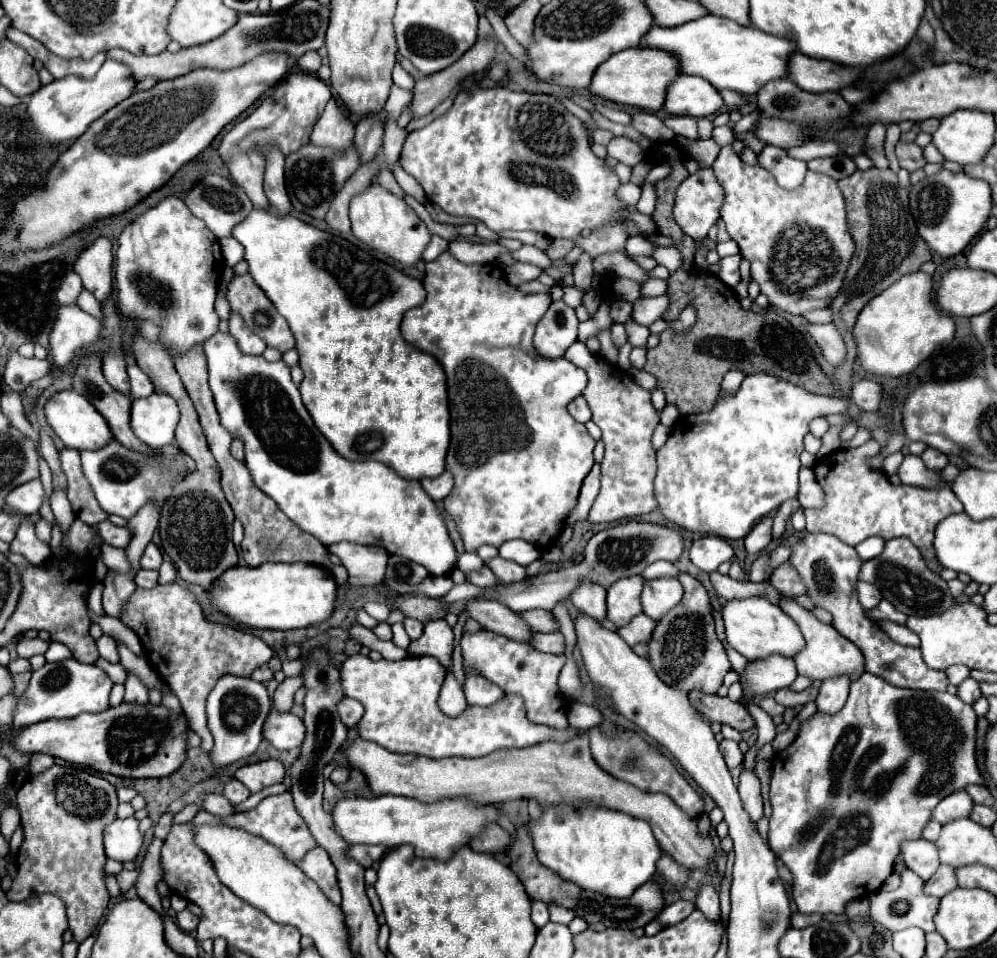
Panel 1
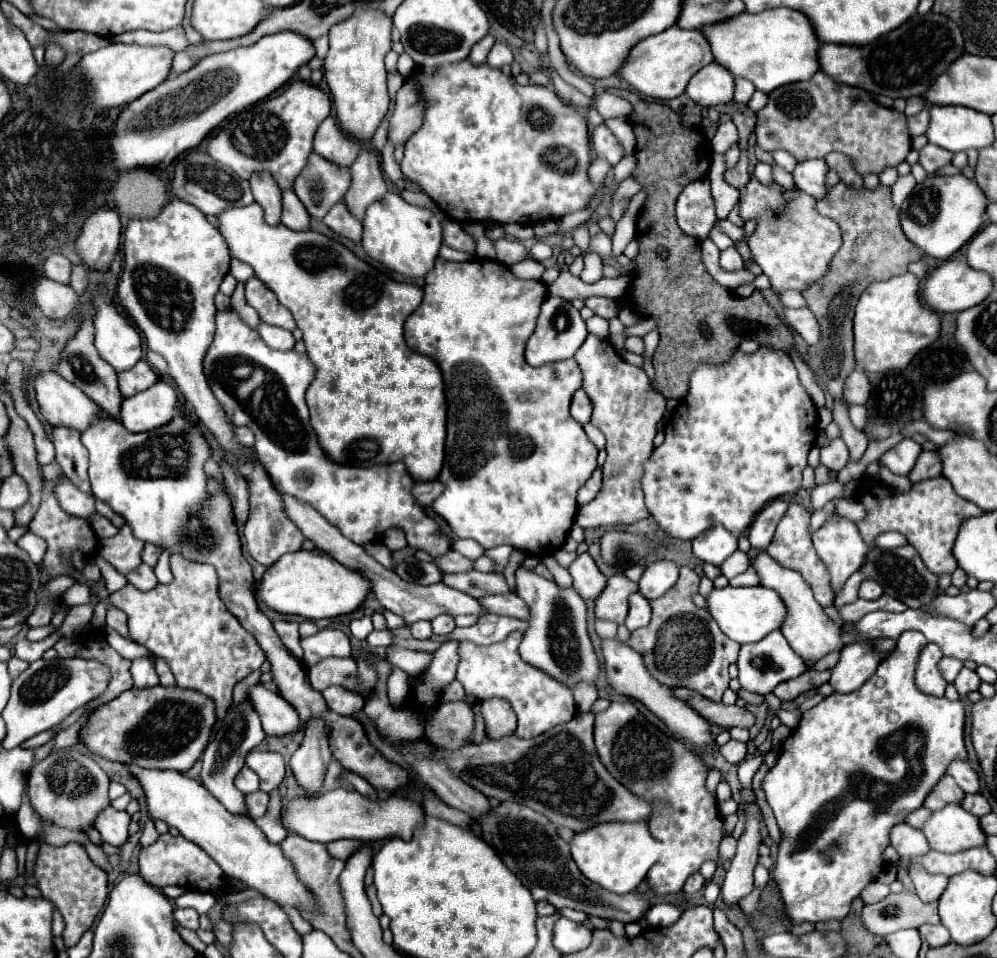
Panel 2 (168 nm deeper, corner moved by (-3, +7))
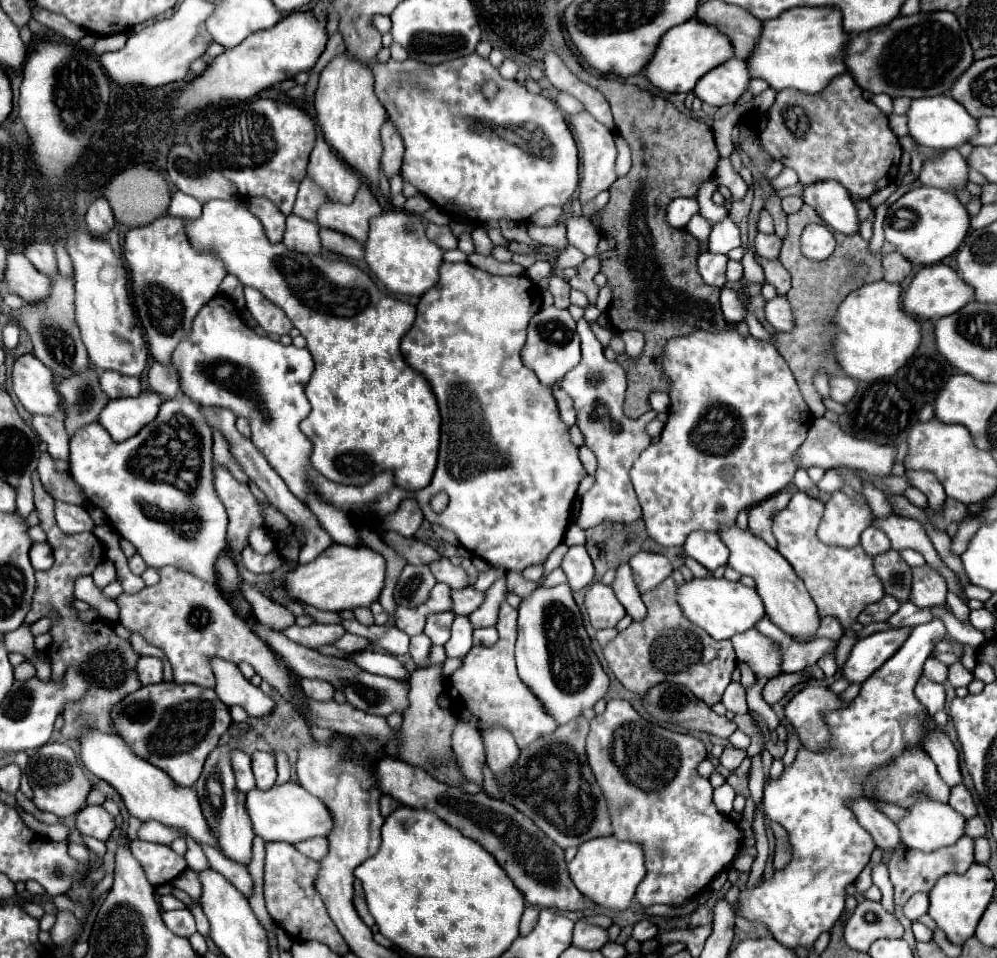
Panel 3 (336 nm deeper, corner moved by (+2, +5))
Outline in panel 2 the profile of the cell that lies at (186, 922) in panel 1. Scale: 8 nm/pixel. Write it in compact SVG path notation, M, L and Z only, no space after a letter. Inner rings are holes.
M175 909L175 921L191 931L199 929L199 913L195 909Z

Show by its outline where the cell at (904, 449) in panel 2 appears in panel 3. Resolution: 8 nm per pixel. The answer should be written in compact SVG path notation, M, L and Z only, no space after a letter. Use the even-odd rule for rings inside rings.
M822 417L822 419L814 419L814 423L808 431L808 439L798 449L798 459L800 459L802 469L808 469L812 465L822 467L822 469L846 465L846 467L860 469L860 471L876 475L876 477L884 477L884 475L892 473L892 467L896 463L896 453L898 453L896 445L874 445L874 441L854 439L848 433L844 433L836 423L830 423L828 419Z

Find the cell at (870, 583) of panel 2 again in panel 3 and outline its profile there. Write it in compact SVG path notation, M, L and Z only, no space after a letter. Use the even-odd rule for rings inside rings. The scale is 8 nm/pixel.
M798 491L792 495L790 503L776 515L772 525L772 533L778 541L776 551L794 567L798 577L806 583L814 603L818 605L820 617L832 615L842 625L856 621L858 613L884 597L882 583L874 575L872 559L862 551L862 547L854 549L838 549L828 547L816 539L816 527L822 519L824 503L818 499L808 497L806 493Z

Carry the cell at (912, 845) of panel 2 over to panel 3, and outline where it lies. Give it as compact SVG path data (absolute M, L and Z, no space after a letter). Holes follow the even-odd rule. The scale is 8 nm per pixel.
M858 799L858 801L850 801L852 811L856 813L860 825L872 835L874 843L880 849L888 849L894 851L900 845L900 837L898 837L898 829L896 823L892 823L882 811L878 811L874 807L872 801L866 799Z

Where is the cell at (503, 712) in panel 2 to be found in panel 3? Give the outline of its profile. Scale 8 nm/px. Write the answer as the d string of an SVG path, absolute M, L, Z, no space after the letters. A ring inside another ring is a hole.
M488 727L482 731L482 741L486 749L486 761L494 775L500 775L506 771L516 759L520 749L516 747L516 741L506 727Z

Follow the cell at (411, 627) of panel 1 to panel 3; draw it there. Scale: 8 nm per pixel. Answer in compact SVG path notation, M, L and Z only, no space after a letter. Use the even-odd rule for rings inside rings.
M420 633L420 635L414 635L412 639L410 639L410 655L412 655L412 659L414 659L414 663L424 663L426 661L426 657L428 657L428 651L430 651L430 639L424 635L424 633Z

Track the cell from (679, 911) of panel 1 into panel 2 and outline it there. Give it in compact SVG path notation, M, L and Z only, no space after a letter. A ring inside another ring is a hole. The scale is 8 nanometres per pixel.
M661 903L661 905L653 905L647 913L645 913L645 921L649 927L657 929L657 927L669 927L671 923L675 923L681 915L679 907Z

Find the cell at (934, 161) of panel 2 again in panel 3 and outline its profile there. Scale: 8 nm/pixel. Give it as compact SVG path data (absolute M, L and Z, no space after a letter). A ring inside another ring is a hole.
M948 149L922 165L922 177L918 177L924 185L952 189L954 185L966 185L968 165L956 149Z

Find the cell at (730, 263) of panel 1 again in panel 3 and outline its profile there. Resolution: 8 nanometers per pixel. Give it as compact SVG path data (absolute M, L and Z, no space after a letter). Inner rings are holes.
M704 251L698 257L698 271L708 285L722 287L726 283L726 263L728 263L726 255L714 255L710 251Z

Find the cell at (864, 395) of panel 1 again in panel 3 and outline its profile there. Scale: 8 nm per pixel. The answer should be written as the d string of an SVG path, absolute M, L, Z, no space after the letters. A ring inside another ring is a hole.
M836 375L830 379L830 397L842 405L846 405L846 401L850 401L850 397L854 397L856 393L856 381L846 377L846 375Z

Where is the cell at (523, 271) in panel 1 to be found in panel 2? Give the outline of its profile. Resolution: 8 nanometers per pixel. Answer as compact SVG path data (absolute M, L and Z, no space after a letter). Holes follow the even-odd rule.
M499 239L499 241L493 241L493 245L495 245L495 251L497 251L497 259L505 265L513 265L513 263L527 257L527 251L519 241Z

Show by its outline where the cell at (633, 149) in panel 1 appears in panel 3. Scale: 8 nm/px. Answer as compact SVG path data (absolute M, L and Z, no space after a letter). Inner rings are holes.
M584 111L584 113L576 115L576 117L572 115L569 127L579 151L580 203L586 205L600 191L610 189L610 185L616 181L616 175L614 175L614 161L616 161L614 135L612 135L612 131L608 127L598 123L588 111Z

